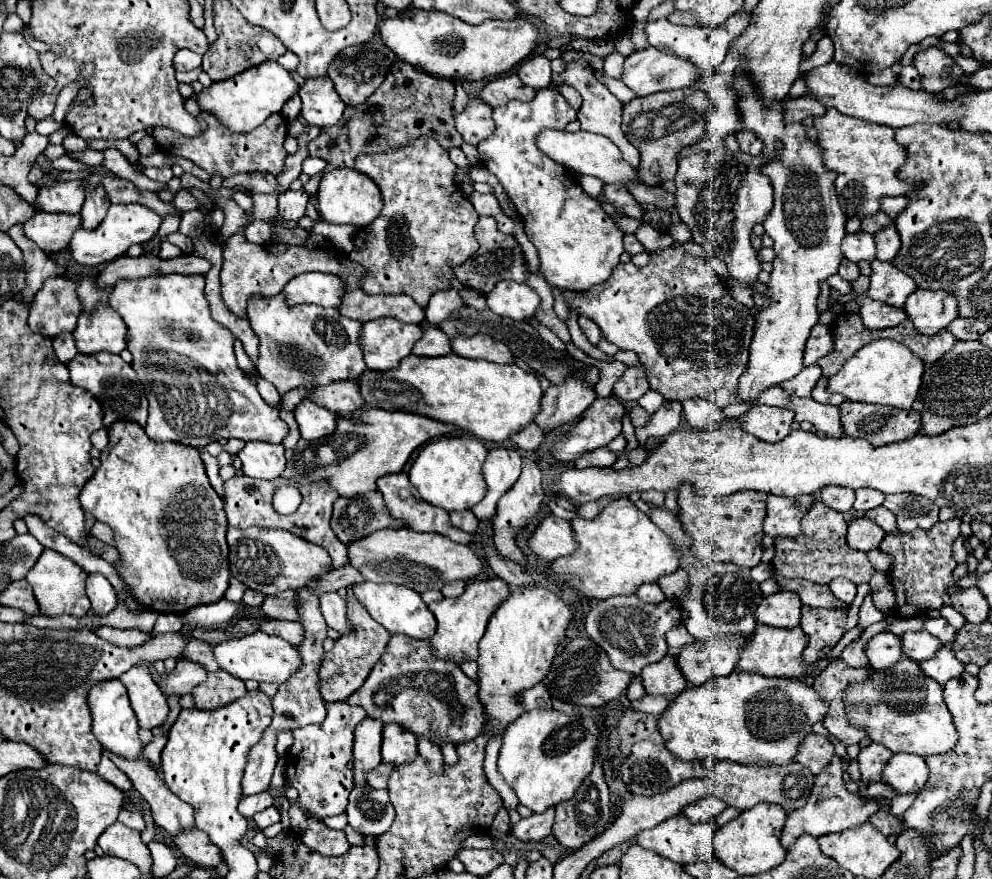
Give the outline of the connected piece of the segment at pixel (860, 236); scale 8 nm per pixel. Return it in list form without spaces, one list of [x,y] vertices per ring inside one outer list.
[[[860,231],[854,235],[846,235],[842,241],[842,253],[846,259],[858,263],[858,261],[874,261],[876,249],[874,249],[874,237]]]

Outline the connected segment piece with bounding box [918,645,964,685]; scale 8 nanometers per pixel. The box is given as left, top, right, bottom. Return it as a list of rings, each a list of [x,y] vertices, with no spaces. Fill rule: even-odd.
[[[944,645],[932,659],[928,661],[920,661],[918,663],[922,673],[932,677],[934,681],[938,681],[940,685],[944,685],[948,679],[952,677],[960,677],[962,671],[964,671],[964,663],[960,663],[952,651],[950,651],[950,645]]]

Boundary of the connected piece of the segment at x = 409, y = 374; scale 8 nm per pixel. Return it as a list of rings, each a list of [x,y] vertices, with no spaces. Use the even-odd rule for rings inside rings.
[[[454,353],[444,357],[408,355],[398,369],[366,371],[358,381],[368,407],[418,413],[492,443],[508,441],[514,433],[530,425],[540,411],[540,399],[544,395],[532,371],[520,369],[514,363],[496,365],[464,359]]]

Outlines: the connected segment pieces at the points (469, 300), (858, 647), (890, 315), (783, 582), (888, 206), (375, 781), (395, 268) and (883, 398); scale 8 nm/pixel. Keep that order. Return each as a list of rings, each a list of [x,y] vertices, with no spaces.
[[[464,288],[459,291],[465,305],[471,306],[478,311],[487,308],[485,295],[471,288]]]
[[[874,623],[874,625],[870,625],[870,627],[866,627],[866,629],[862,631],[862,635],[844,649],[842,661],[846,661],[850,667],[866,667],[866,665],[868,665],[868,659],[866,659],[866,653],[864,653],[864,651],[866,651],[866,645],[868,645],[868,641],[870,641],[874,635],[878,635],[878,633],[882,633],[882,631],[886,631],[886,625],[884,625],[884,623]]]
[[[860,293],[854,299],[860,305],[860,317],[868,329],[886,329],[892,325],[898,325],[906,319],[904,309],[896,309],[892,305],[874,301],[868,297],[868,293]]]
[[[772,573],[772,577],[776,579],[776,583],[780,585],[780,589],[790,589],[796,591],[798,597],[802,599],[804,605],[810,607],[821,608],[848,608],[849,605],[842,601],[838,601],[828,587],[824,585],[816,585],[816,583],[808,583],[806,579],[784,579],[778,573]]]
[[[888,197],[888,199],[884,199],[884,203],[882,203],[882,211],[884,211],[886,215],[896,217],[898,213],[902,213],[902,211],[906,209],[906,205],[908,205],[908,199],[906,199],[906,197]]]
[[[380,763],[380,767],[376,767],[376,771],[372,771],[372,775],[368,777],[368,785],[372,789],[386,789],[392,769],[394,767],[388,767],[388,763]]]
[[[420,137],[414,143],[378,155],[360,155],[354,169],[368,175],[378,185],[384,199],[380,215],[370,225],[356,231],[354,249],[348,253],[354,263],[364,267],[360,289],[368,295],[408,295],[424,309],[430,295],[452,287],[454,269],[478,251],[478,241],[474,237],[478,213],[464,191],[452,181],[456,165],[450,161],[448,151],[432,137]]]
[[[876,339],[860,347],[856,355],[852,355],[836,375],[828,377],[828,391],[840,393],[850,401],[866,401],[910,409],[918,395],[922,373],[924,363],[908,347],[890,339]]]

